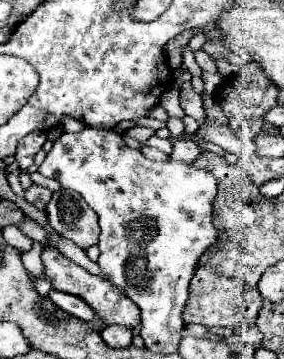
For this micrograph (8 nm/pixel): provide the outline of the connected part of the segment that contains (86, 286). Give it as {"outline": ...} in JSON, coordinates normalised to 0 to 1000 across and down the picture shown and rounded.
{"outline":[[[151,685],[151,708],[144,708],[151,741],[158,741],[158,769],[180,780],[180,797],[208,813],[236,813],[236,819],[264,819],[285,836],[299,836],[349,880],[363,880],[363,891],[377,903],[405,903],[405,897],[440,897],[440,908],[475,914],[475,903],[489,903],[489,858],[475,858],[475,847],[433,819],[433,808],[391,797],[370,774],[356,769],[327,769],[313,763],[299,747],[264,741],[250,724],[236,724],[208,696]]]}

